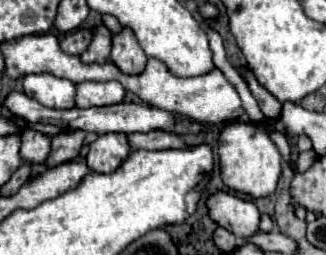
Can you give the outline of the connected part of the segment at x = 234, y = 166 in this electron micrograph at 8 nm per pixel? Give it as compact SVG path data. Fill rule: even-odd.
M248 122L228 124L226 128L220 130L218 156L220 156L220 176L230 190L248 194L252 198L264 198L276 190L282 170L282 156L276 144L270 140L270 136L262 132L262 128L256 128Z

